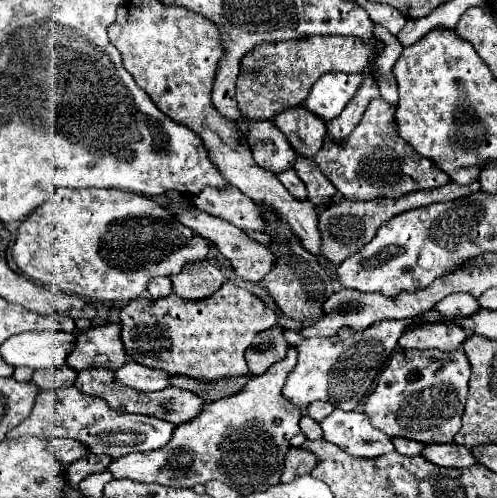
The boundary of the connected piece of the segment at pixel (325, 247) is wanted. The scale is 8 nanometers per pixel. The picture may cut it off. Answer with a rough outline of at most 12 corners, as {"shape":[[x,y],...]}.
{"shape":[[448,182],[396,200],[334,202],[318,212],[322,260],[338,266],[392,216],[480,190]]}

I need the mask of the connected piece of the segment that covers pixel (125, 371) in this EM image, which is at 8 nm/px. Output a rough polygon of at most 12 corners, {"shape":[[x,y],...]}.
{"shape":[[132,364],[114,372],[114,380],[138,392],[170,386],[172,376]]}

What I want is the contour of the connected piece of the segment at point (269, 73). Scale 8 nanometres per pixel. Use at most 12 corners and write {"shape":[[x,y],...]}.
{"shape":[[354,36],[258,44],[240,60],[242,116],[302,106],[328,72],[364,72]]}

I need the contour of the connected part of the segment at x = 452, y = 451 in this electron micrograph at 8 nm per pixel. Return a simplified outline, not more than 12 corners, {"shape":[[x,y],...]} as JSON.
{"shape":[[426,444],[422,456],[446,468],[476,464],[460,444]]}

